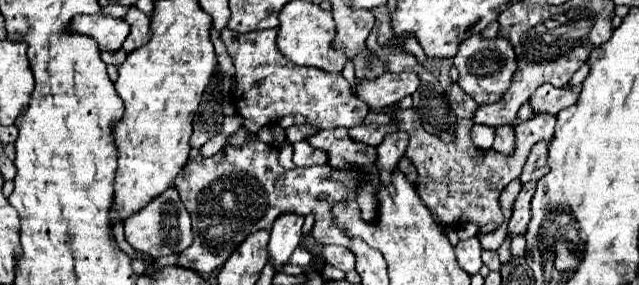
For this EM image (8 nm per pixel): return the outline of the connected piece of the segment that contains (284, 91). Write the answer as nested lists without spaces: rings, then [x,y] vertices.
[[[228,28],[222,30],[222,42],[236,66],[236,90],[232,100],[236,102],[238,114],[244,116],[244,128],[258,132],[262,126],[286,115],[302,115],[318,128],[362,126],[370,108],[352,94],[348,80],[342,74],[330,76],[330,72],[322,72],[320,68],[302,68],[282,62],[282,54],[276,48],[276,34],[278,28],[246,34]]]

